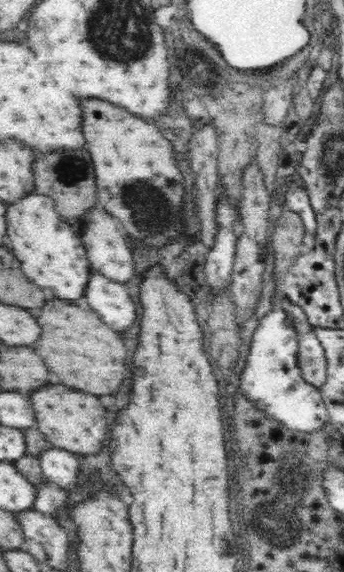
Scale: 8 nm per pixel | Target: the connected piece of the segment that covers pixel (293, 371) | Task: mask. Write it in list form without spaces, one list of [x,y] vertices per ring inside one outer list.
[[[280,306],[272,309],[258,322],[253,332],[250,349],[245,360],[244,370],[240,376],[239,390],[248,394],[250,401],[266,409],[276,422],[294,431],[313,431],[324,420],[328,420],[328,411],[320,390],[302,377],[301,366],[298,365],[301,335],[298,334],[300,321],[305,321],[295,310],[293,315]]]

